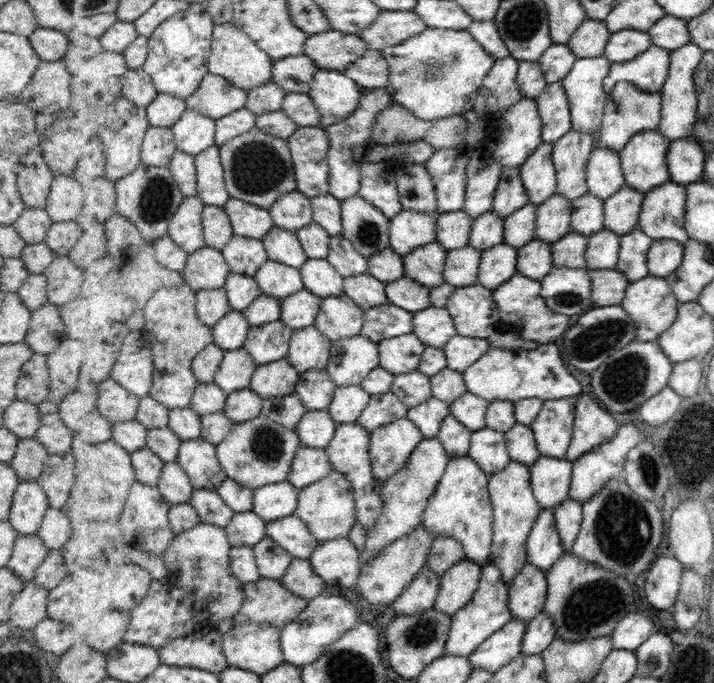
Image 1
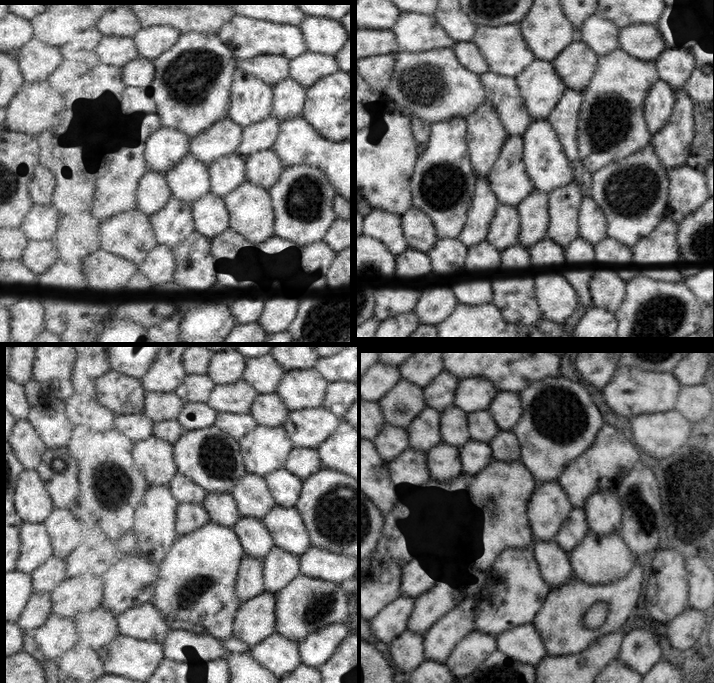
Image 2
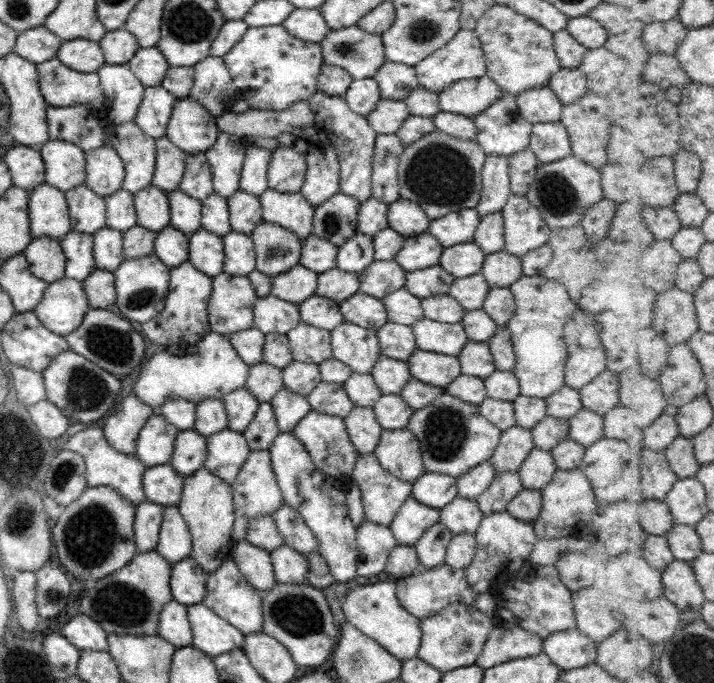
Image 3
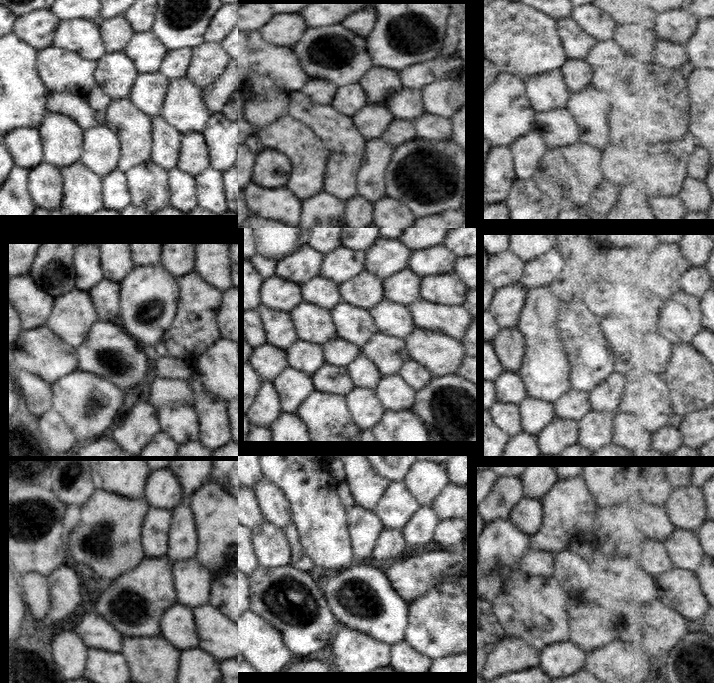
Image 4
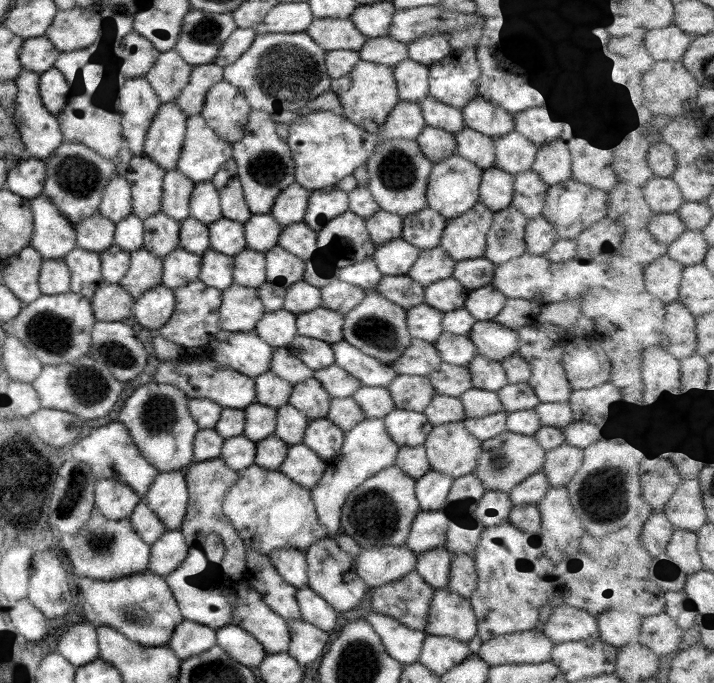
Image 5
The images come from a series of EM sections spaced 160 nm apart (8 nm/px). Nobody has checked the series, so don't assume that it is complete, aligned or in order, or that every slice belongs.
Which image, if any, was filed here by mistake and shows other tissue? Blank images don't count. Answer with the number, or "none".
none

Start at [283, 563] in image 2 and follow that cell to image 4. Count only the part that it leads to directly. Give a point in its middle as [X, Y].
[418, 531]

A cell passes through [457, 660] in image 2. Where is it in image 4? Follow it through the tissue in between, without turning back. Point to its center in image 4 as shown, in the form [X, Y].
[223, 639]

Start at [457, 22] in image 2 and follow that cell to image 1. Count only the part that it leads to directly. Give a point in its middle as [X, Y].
[481, 5]

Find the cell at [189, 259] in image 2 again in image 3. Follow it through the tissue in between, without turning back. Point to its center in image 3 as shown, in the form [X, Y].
[489, 235]

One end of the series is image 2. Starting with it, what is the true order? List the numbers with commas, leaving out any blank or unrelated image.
2, 5, 1, 3, 4

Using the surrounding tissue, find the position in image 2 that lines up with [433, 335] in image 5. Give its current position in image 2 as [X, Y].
[272, 321]

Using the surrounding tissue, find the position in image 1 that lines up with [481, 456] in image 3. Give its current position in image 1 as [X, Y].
[228, 469]

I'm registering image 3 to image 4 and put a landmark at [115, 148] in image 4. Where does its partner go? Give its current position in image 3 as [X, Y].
[115, 161]

